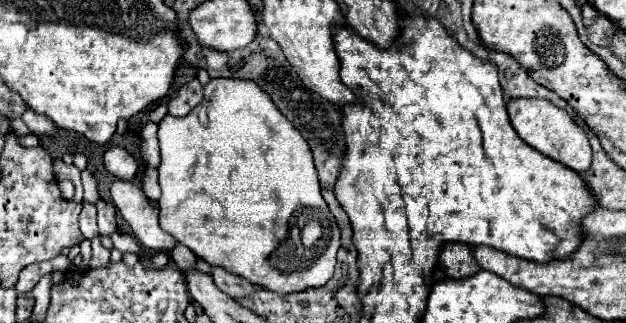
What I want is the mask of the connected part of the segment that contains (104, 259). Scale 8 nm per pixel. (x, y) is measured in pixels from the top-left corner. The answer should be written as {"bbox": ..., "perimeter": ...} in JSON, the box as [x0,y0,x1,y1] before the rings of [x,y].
{"bbox":[88,238,110,270],"perimeter":[[[94,238],[92,240],[92,260],[88,264],[90,270],[96,270],[96,268],[104,268],[108,266],[110,262],[110,250],[106,250],[102,244],[100,244],[100,238]]]}

